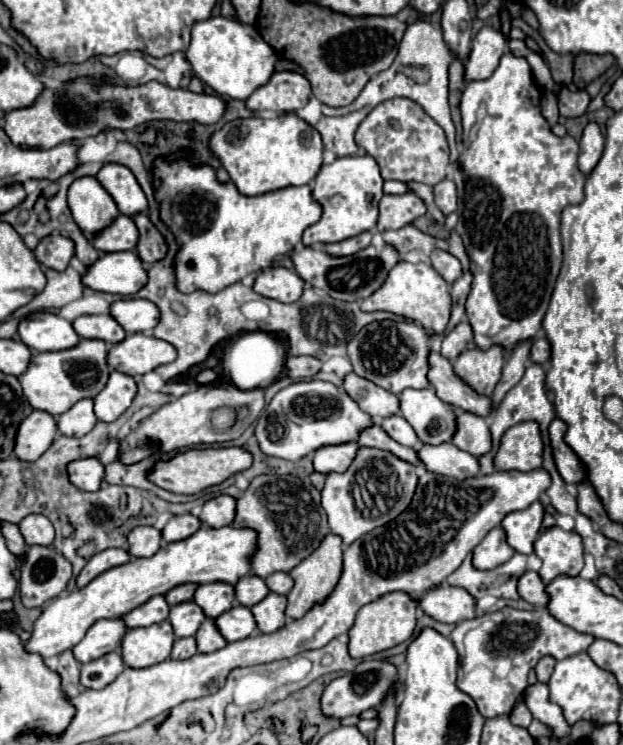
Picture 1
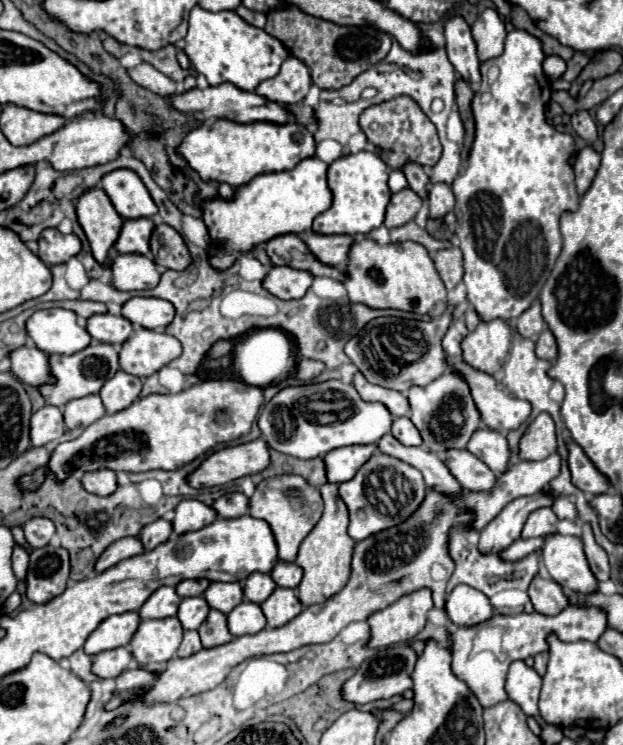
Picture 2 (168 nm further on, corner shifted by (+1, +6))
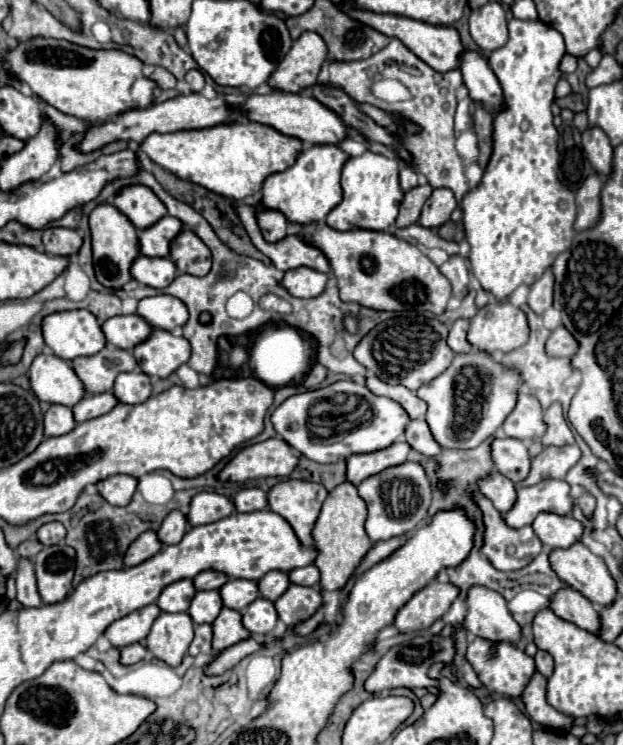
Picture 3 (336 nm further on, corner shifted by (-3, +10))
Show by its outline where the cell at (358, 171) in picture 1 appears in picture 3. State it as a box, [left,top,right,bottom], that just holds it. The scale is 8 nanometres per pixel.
[326,150,404,230]

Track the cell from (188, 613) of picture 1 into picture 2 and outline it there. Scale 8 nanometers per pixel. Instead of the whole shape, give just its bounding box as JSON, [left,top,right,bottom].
[178,596,210,630]

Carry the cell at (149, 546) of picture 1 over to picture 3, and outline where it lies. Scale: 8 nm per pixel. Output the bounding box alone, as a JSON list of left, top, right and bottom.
[156,510,188,546]

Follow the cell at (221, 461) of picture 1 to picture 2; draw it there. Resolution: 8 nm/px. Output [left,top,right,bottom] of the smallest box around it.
[188,438,270,488]

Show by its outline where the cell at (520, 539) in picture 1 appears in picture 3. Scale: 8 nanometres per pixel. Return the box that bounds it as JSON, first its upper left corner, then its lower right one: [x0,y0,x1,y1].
[532,512,582,548]

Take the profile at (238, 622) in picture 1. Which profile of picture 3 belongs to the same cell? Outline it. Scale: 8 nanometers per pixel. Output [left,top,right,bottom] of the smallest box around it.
[242,598,278,634]

